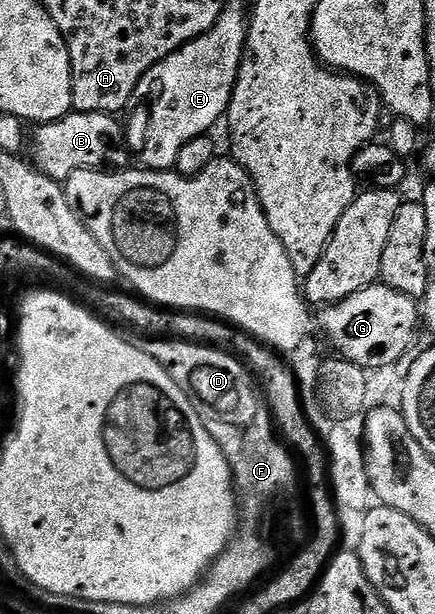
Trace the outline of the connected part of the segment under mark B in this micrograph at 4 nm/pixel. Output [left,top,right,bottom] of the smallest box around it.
[29,111,129,182]

